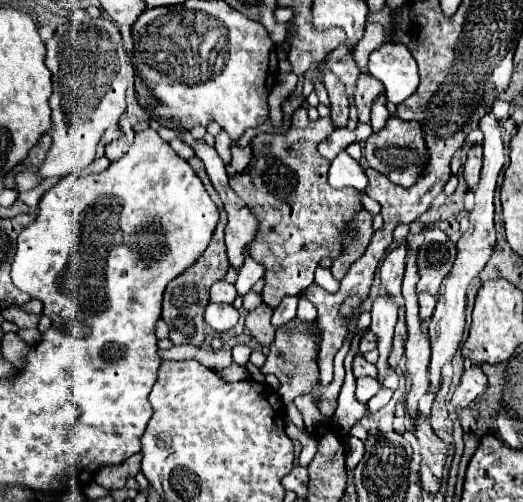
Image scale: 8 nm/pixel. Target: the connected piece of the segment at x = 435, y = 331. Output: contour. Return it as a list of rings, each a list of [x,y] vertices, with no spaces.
[[[487,113],[483,119],[479,121],[479,129],[485,135],[483,141],[483,169],[481,169],[481,181],[475,187],[475,207],[469,213],[469,227],[467,231],[461,235],[461,239],[455,243],[457,247],[457,259],[453,263],[453,269],[449,271],[449,275],[443,279],[439,295],[437,295],[437,307],[433,317],[429,319],[429,339],[433,339],[437,335],[437,339],[443,339],[439,343],[431,341],[431,363],[429,363],[429,393],[437,393],[441,387],[441,369],[443,365],[453,359],[461,337],[463,337],[463,327],[465,327],[465,307],[467,307],[467,287],[473,279],[477,279],[477,275],[483,271],[487,259],[493,253],[493,245],[495,245],[495,227],[493,227],[493,213],[495,213],[495,205],[493,205],[493,197],[495,197],[495,187],[497,187],[497,177],[499,171],[505,165],[505,153],[503,153],[503,139],[501,139],[501,131],[499,131],[499,121],[493,113]]]

